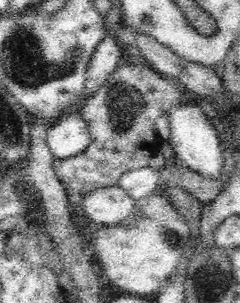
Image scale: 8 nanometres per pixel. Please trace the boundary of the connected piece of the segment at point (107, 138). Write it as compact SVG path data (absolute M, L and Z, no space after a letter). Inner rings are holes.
M127 63L118 66L108 82L92 92L79 110L80 117L88 123L89 148L72 158L54 158L52 164L73 208L80 210L86 194L95 188L116 186L122 174L149 164L162 140L156 132L155 120L178 104L185 91L178 80L164 77L149 64Z

